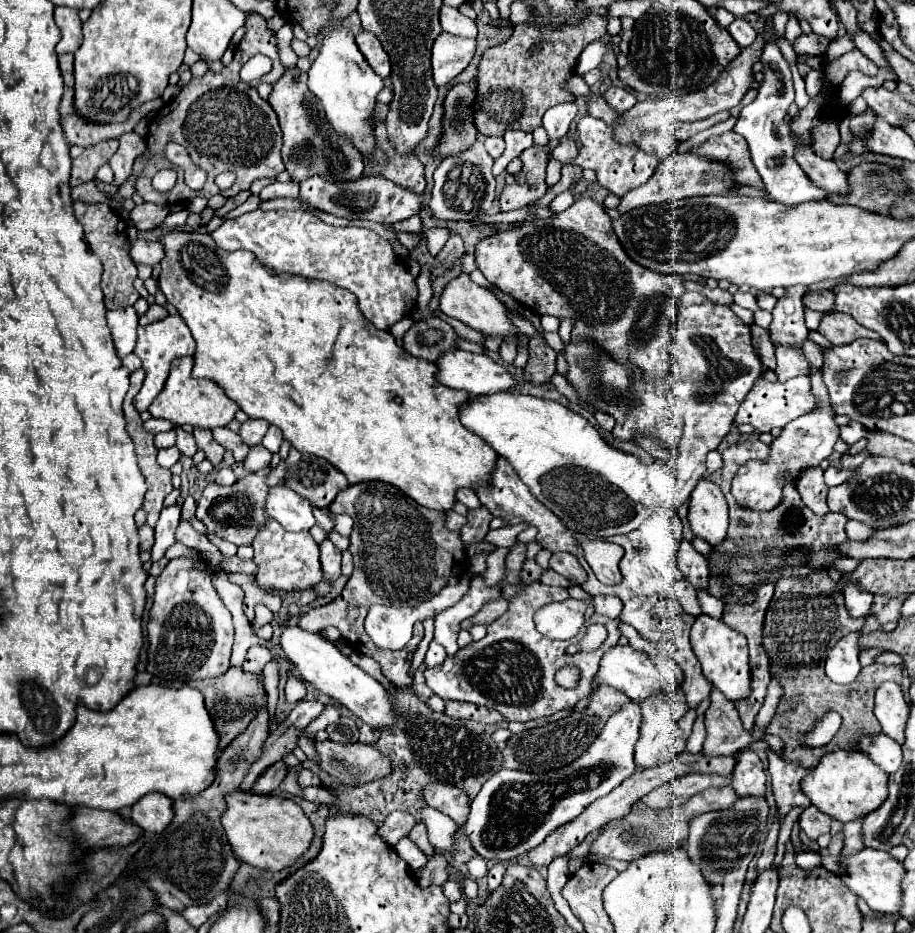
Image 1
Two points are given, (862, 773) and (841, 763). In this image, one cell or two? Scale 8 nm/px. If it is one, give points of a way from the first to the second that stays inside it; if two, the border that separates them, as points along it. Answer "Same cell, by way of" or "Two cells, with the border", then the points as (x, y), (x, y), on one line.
Same cell, by way of (849, 774)

